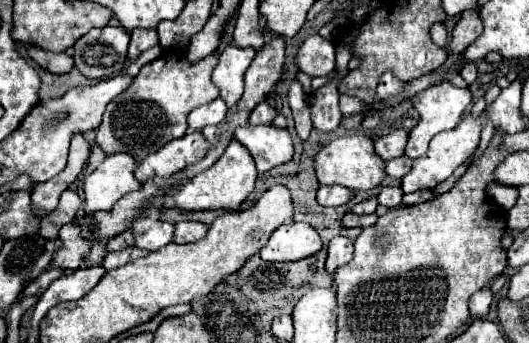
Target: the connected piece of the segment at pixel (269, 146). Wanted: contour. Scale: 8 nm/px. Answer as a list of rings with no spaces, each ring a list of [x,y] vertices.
[[[270,124],[236,128],[234,140],[238,140],[252,154],[256,170],[260,174],[288,162],[294,154],[290,134],[284,128],[276,128]]]

